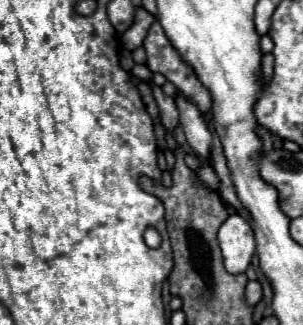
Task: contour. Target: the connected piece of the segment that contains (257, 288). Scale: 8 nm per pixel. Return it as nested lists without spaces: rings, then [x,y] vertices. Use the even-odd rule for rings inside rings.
[[[257,280],[249,282],[249,284],[247,284],[247,302],[255,306],[261,298],[263,298],[263,288],[261,288],[261,284],[259,284]]]

